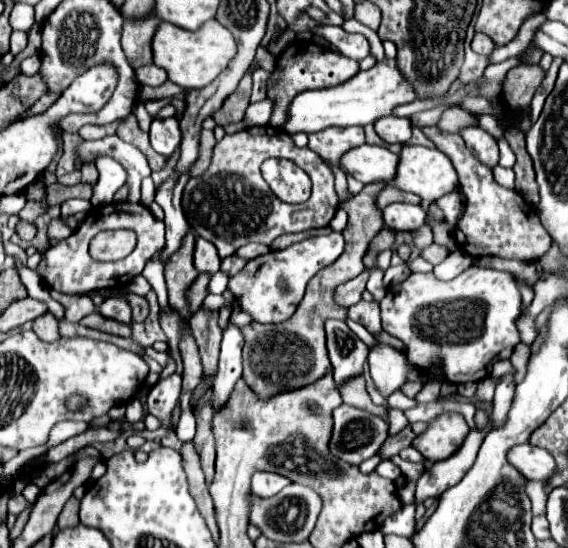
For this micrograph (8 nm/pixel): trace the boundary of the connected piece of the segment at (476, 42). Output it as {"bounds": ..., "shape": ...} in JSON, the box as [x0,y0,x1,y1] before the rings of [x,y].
{"bounds":[471,33,495,55],"shape":[[[475,33],[473,43],[471,43],[471,49],[473,49],[475,53],[479,53],[479,55],[489,55],[489,53],[495,49],[495,43],[493,43],[487,35]]]}

